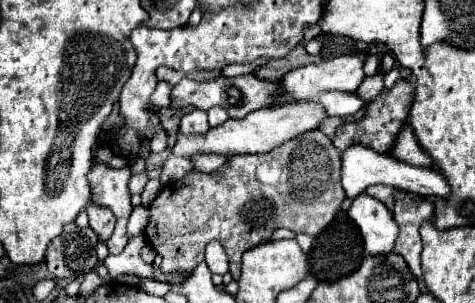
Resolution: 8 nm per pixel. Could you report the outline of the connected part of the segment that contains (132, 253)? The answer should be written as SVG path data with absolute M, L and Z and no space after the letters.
M139 234L137 238L131 238L129 244L125 246L125 250L121 254L109 254L103 264L107 266L111 278L119 276L119 274L133 274L133 276L139 276L139 278L149 278L153 280L153 266L143 262L143 258L139 256L141 248L147 246L147 240L143 238L143 234Z

